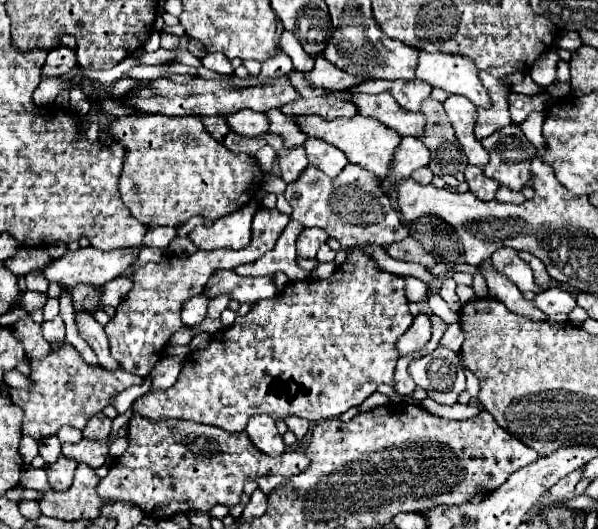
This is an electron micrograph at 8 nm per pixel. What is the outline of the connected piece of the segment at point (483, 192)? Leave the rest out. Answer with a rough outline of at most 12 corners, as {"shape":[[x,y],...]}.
{"shape":[[468,164],[464,176],[478,200],[496,198],[496,180]]}

